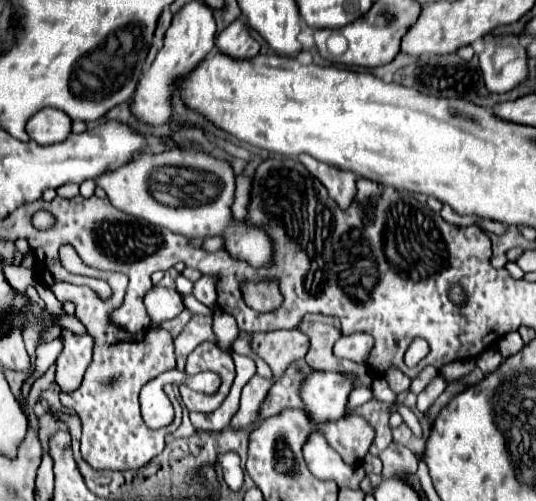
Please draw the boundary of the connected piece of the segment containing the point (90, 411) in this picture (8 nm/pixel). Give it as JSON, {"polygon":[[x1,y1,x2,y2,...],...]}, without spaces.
{"polygon":[[63,245,59,249,61,263,67,271,97,277,109,283,111,297,101,299,93,289,89,287,75,287,69,283,55,283,51,291,59,301,73,301,75,303,75,315,85,323,87,333,95,337,95,349,93,349,93,361,85,373,85,379,79,389,73,393,61,393,61,403,75,411,83,423,83,437,81,437,81,455,93,469,139,469,145,463,151,461,159,451,165,447,165,435,173,433,177,425,181,423,181,404,174,393,174,386,169,384,164,391,170,399,175,416,173,423,161,429,149,429,141,417,141,405,139,405,139,391,141,387,157,377,161,371,167,371,175,367,175,353,173,353,173,337,161,326,148,327,140,333,127,333,119,327,115,327,109,319,109,311,119,307,125,295,127,287,127,275,117,271,99,271,93,267,87,267,77,251,71,245]]}

